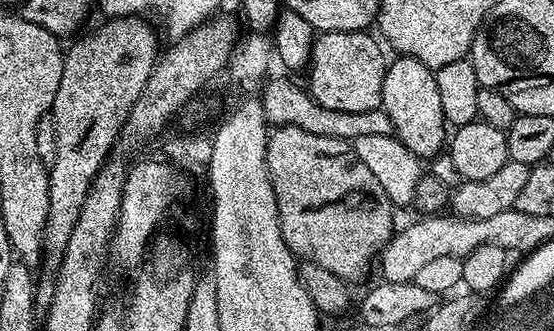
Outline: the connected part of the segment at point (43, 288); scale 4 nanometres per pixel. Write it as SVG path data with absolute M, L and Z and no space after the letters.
M120 16L107 19L105 23L91 36L75 39L75 44L65 49L62 58L64 70L52 109L56 154L48 168L48 218L42 231L44 264L46 260L50 272L40 276L34 294L35 305L42 310L49 308L50 299L54 297L55 273L68 246L68 238L72 238L76 218L80 218L80 210L84 210L84 198L88 198L96 174L114 149L136 98L140 98L160 59L155 25L149 19Z

